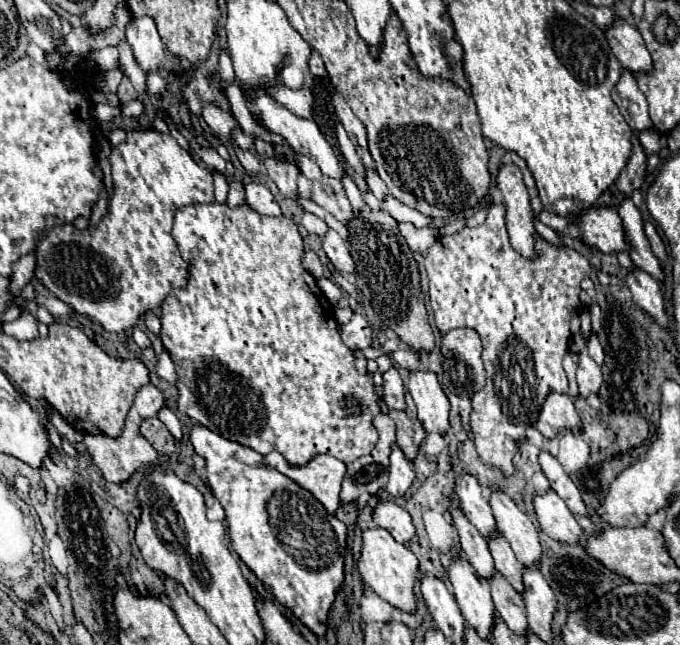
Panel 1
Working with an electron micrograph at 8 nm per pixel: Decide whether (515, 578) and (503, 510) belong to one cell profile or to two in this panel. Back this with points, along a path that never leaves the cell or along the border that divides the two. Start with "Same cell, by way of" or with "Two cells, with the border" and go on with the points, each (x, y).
Two cells, with the border (498, 532), (505, 536), (517, 559), (524, 567)

